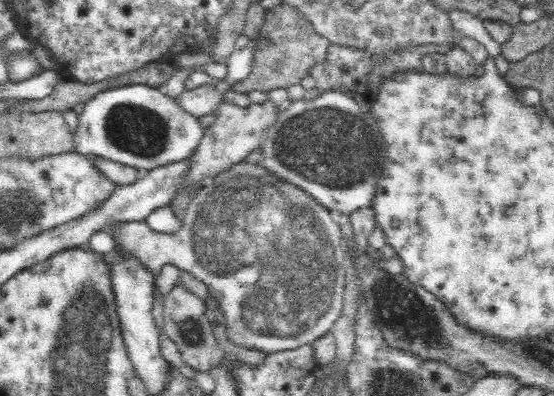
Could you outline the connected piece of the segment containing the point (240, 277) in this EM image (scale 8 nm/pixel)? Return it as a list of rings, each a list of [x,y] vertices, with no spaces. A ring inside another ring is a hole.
[[[245,162],[235,164],[234,168],[229,171],[219,173],[219,176],[213,182],[207,181],[205,188],[197,192],[197,196],[191,200],[189,210],[185,214],[181,228],[173,234],[166,232],[155,232],[146,219],[140,221],[131,221],[129,223],[117,224],[118,237],[117,242],[123,243],[133,255],[141,259],[143,266],[151,273],[152,282],[157,281],[157,276],[161,272],[165,263],[173,263],[177,268],[186,270],[193,274],[195,278],[203,281],[207,286],[215,287],[221,293],[223,301],[223,314],[225,315],[225,324],[229,330],[228,338],[237,346],[247,349],[258,349],[265,352],[279,352],[280,350],[297,349],[302,345],[313,343],[326,332],[334,329],[334,324],[343,314],[344,308],[344,291],[346,288],[348,259],[344,255],[344,249],[340,244],[341,231],[329,210],[323,208],[320,204],[314,202],[309,195],[297,190],[290,184],[278,182],[272,174],[263,171],[258,164],[250,165]]]

